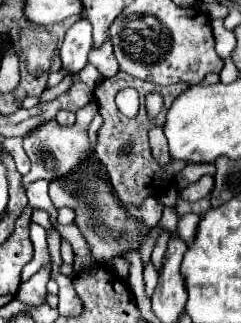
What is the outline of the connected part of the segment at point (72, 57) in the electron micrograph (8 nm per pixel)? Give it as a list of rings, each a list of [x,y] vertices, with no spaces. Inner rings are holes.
[[[86,19],[74,23],[60,47],[62,67],[66,71],[80,71],[86,67],[88,51],[92,49],[92,25]]]

